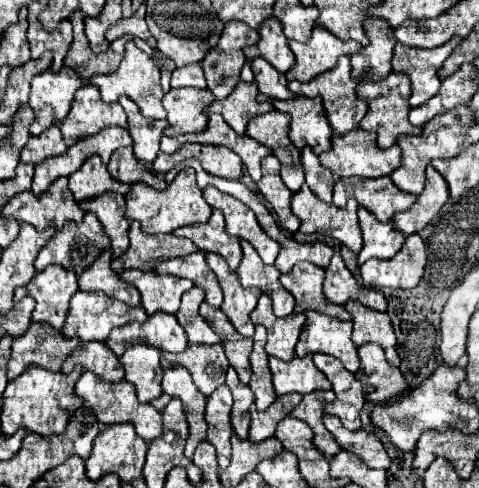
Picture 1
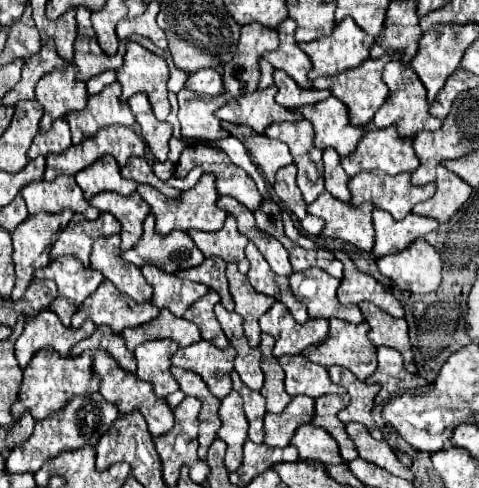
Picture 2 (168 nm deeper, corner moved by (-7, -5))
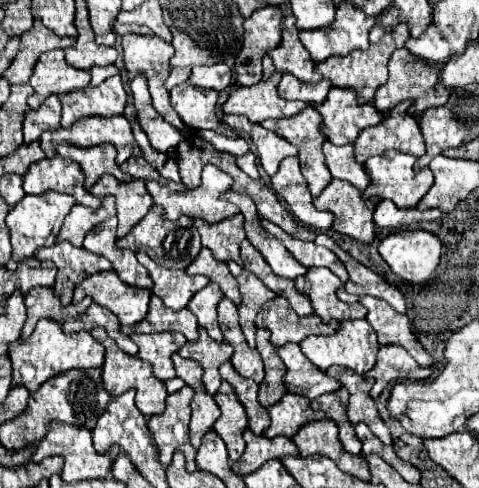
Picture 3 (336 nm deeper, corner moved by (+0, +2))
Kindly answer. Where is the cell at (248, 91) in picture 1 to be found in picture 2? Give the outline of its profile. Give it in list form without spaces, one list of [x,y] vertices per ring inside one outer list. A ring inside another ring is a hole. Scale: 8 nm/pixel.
[[[276,87],[254,91],[238,99],[230,99],[222,109],[216,111],[216,117],[228,123],[246,125],[256,133],[264,133],[270,123],[278,121],[296,121],[302,119],[300,111],[290,111],[274,101]]]

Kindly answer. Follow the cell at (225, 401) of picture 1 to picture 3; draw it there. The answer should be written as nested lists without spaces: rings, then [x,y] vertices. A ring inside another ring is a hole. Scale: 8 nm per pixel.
[[[223,382],[215,394],[215,402],[221,408],[221,418],[215,422],[213,430],[223,438],[223,442],[227,444],[227,452],[229,452],[229,460],[237,462],[239,456],[245,450],[245,440],[243,440],[243,432],[247,428],[247,412],[243,408],[243,404],[237,400],[237,394],[233,392],[233,388]]]

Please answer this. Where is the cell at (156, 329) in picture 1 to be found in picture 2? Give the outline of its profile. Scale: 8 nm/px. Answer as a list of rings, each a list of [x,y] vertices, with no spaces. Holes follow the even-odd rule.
[[[162,309],[160,315],[152,323],[126,329],[122,337],[130,351],[134,351],[140,343],[154,341],[154,339],[172,339],[178,343],[178,347],[188,347],[200,341],[200,329],[194,323],[172,315],[168,309]]]

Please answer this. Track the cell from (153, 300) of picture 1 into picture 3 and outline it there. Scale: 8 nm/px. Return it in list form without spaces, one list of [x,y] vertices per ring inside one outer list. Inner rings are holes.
[[[137,252],[137,260],[149,270],[155,282],[153,294],[157,294],[171,310],[185,308],[191,296],[209,284],[209,278],[205,276],[189,276],[185,270],[161,268],[145,252]]]

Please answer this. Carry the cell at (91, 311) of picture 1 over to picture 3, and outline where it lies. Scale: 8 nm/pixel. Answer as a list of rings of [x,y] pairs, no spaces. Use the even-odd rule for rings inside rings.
[[[107,270],[87,276],[77,284],[73,302],[77,304],[85,296],[91,296],[97,304],[115,312],[123,326],[133,326],[147,316],[151,292],[145,288],[133,288],[125,284],[115,270]]]

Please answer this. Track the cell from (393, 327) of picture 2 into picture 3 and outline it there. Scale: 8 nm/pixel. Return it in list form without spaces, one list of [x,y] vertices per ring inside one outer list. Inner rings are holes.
[[[361,296],[359,302],[369,310],[367,322],[377,332],[379,344],[399,344],[421,366],[433,364],[433,358],[427,354],[427,350],[421,346],[421,342],[415,340],[415,334],[413,334],[405,314],[397,314],[385,300],[379,300],[373,296]]]

